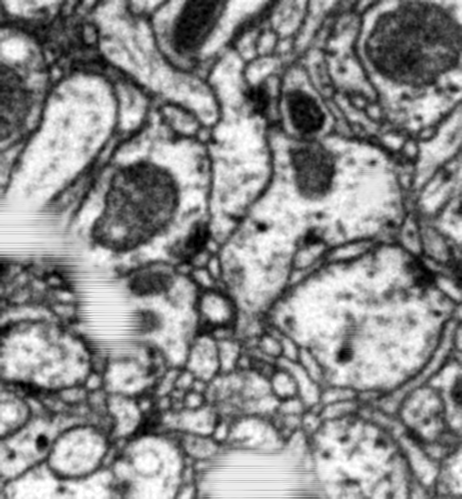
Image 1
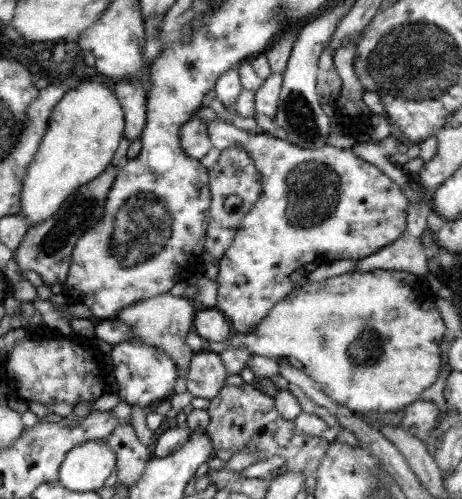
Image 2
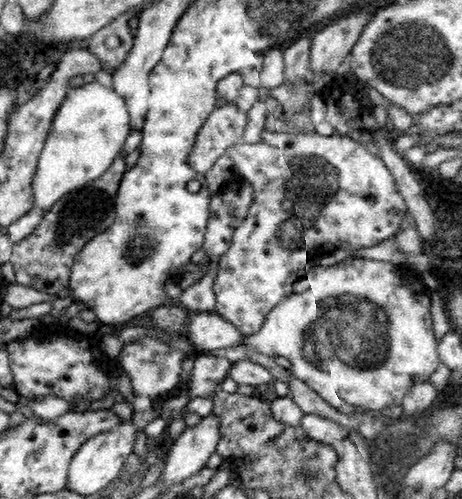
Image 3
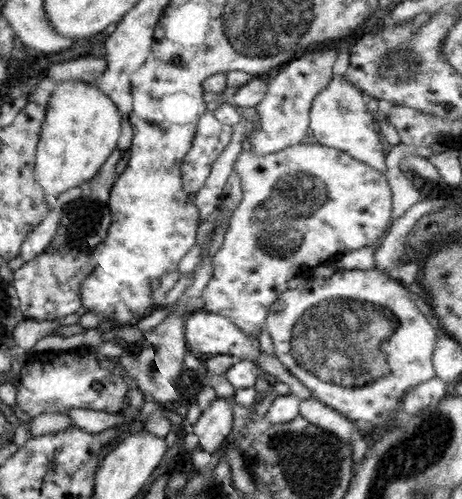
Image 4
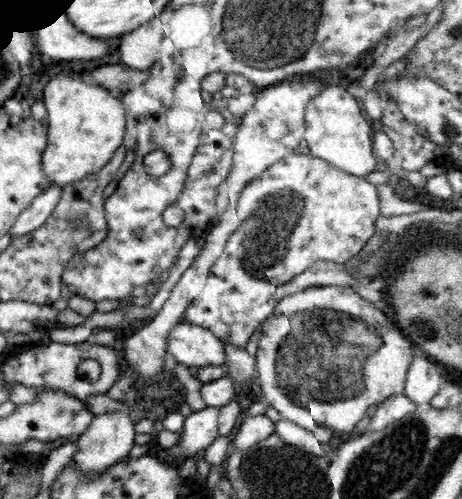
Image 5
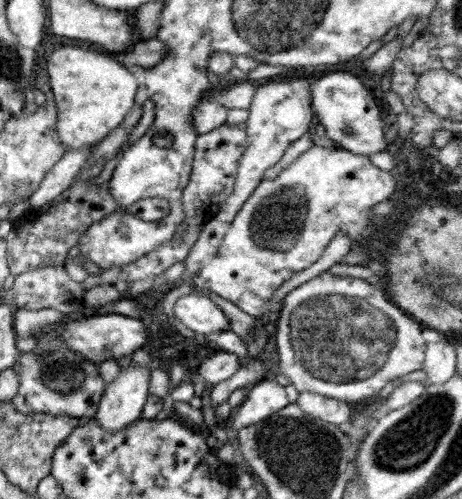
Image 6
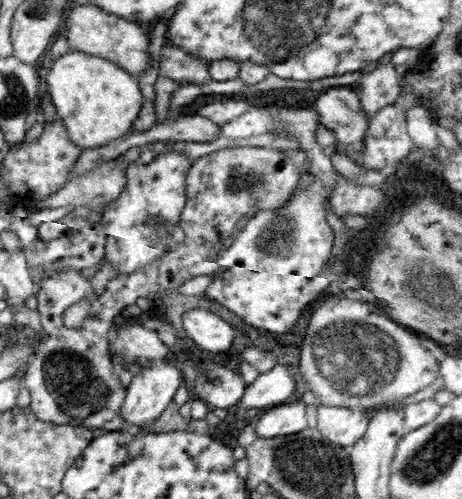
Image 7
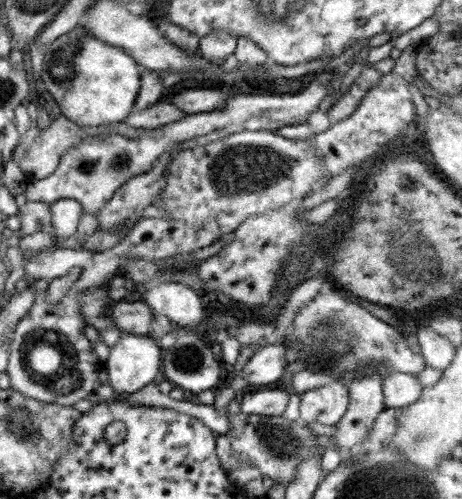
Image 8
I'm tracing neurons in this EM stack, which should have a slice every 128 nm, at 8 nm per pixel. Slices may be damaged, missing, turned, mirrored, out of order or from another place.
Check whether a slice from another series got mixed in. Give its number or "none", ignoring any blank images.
none

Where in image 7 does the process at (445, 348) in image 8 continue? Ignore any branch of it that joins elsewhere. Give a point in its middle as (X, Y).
(457, 378)

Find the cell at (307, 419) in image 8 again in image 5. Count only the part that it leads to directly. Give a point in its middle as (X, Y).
(288, 432)

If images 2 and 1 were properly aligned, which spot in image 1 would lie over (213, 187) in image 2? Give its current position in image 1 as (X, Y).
(210, 167)

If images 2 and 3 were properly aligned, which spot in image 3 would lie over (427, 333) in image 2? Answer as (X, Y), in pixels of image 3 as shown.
(426, 326)

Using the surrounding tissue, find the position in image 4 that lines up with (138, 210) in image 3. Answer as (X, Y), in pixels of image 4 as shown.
(131, 218)

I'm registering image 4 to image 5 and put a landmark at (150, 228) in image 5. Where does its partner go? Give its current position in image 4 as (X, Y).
(154, 216)

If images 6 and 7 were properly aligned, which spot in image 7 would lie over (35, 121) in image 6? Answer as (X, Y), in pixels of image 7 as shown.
(40, 133)

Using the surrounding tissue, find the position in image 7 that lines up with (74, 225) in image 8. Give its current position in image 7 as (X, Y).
(93, 242)

